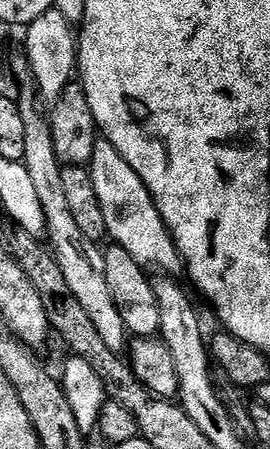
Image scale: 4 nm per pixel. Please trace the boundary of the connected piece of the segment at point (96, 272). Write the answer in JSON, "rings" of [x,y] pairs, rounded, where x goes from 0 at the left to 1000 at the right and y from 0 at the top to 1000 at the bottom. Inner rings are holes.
{"rings":[[[67,216],[63,229],[78,245],[78,263],[93,263],[93,352],[78,363],[107,379],[107,399],[122,403],[122,414],[137,423],[152,468],[167,468],[174,497],[167,526],[174,535],[189,532],[181,555],[241,615],[244,635],[270,650],[274,664],[296,673],[315,697],[330,699],[330,710],[389,762],[389,771],[419,784],[452,786],[474,773],[478,742],[463,717],[448,717],[448,699],[433,699],[433,682],[419,682],[419,655],[404,655],[404,628],[389,628],[381,552],[356,537],[300,521],[270,477],[256,470],[226,408],[237,367],[222,365],[211,352],[211,334],[196,334],[189,269],[170,256],[141,258],[130,252],[107,216]]]}

